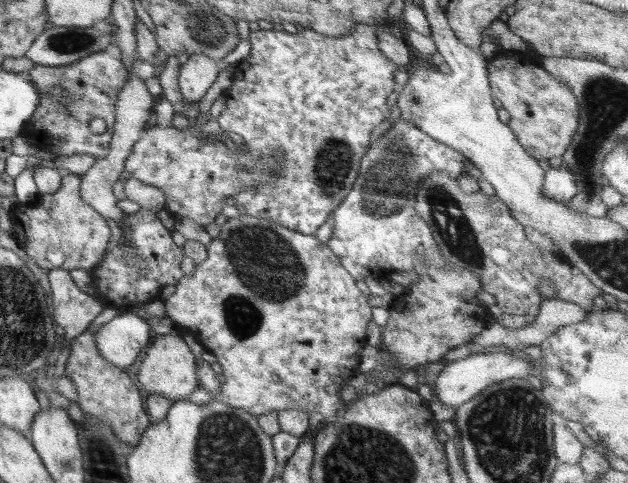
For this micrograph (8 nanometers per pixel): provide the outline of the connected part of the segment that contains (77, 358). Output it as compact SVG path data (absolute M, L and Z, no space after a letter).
M105 307L81 335L72 339L64 375L68 375L75 384L76 404L81 408L83 416L99 419L104 423L105 428L109 427L113 430L121 443L135 447L139 444L142 434L150 427L151 419L139 394L139 388L131 383L123 368L117 368L99 353L94 338L97 329L121 313L123 313L121 309Z

